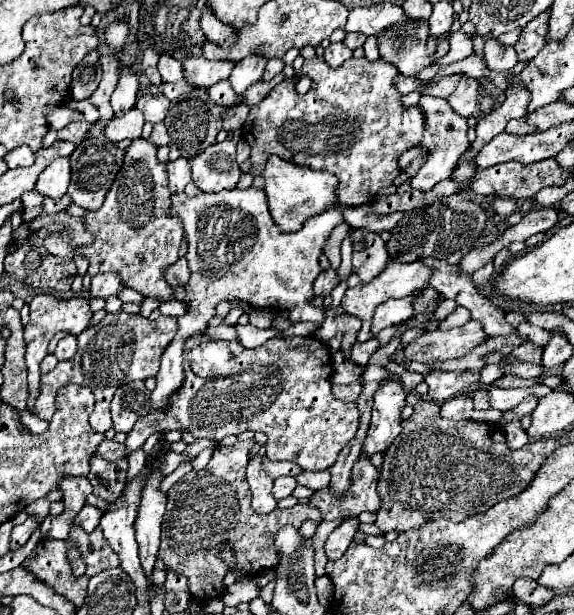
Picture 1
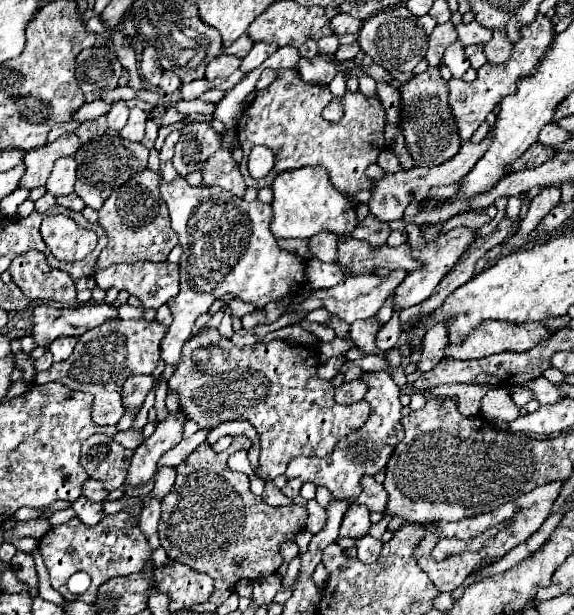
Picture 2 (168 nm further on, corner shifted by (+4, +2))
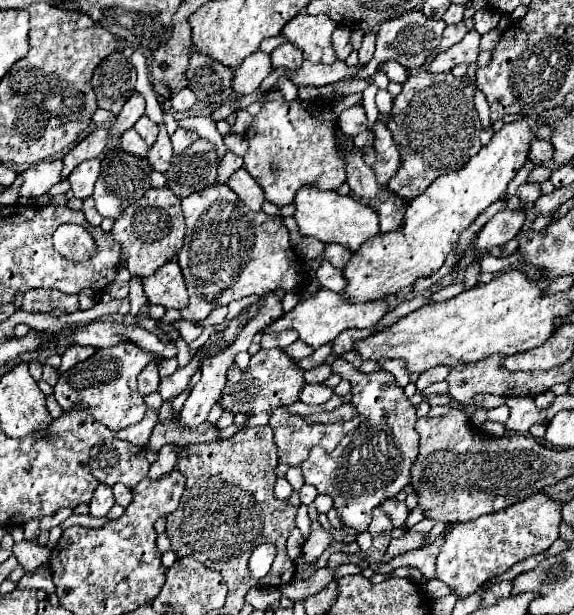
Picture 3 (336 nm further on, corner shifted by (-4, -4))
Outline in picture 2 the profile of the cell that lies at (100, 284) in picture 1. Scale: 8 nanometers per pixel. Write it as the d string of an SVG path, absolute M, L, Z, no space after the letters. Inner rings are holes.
M137 261L133 265L125 265L125 263L111 265L105 271L101 271L95 277L95 281L97 281L97 287L101 287L105 291L111 289L111 287L115 287L119 291L125 289L131 295L135 295L143 303L143 307L157 309L157 307L161 307L163 303L167 303L171 297L175 297L179 293L179 263L169 263L169 261L165 261L165 263Z

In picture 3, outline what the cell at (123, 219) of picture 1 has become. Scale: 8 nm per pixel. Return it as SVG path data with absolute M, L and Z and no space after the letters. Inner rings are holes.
M167 187L149 189L141 201L137 201L121 213L111 233L121 245L121 257L125 257L121 265L127 267L133 275L147 277L155 273L161 265L169 263L183 247L185 221L181 211L181 199Z

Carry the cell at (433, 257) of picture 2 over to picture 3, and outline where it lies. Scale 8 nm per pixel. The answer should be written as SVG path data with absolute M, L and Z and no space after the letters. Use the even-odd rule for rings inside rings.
M503 209L499 211L483 229L481 233L477 235L477 239L473 241L473 249L475 253L479 251L491 251L493 247L501 247L505 245L507 241L511 241L519 229L523 227L525 223L525 209Z

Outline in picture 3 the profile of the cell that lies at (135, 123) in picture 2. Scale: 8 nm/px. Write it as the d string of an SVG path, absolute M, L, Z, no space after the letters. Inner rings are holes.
M143 115L135 125L133 125L133 129L141 135L141 139L151 147L155 141L157 141L157 133L159 133L159 127L147 117L147 115Z

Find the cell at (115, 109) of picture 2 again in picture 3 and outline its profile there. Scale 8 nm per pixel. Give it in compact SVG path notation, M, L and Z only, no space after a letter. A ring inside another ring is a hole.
M127 129L121 135L121 149L131 155L137 155L137 157L147 157L147 153L149 153L147 143L137 135L135 129Z

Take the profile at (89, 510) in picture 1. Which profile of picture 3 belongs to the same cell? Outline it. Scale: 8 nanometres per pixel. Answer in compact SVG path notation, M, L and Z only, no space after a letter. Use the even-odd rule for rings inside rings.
M99 483L97 489L95 489L95 495L89 503L91 507L91 515L93 517L105 517L107 511L115 505L115 497L113 497L113 489L109 485L103 485Z

